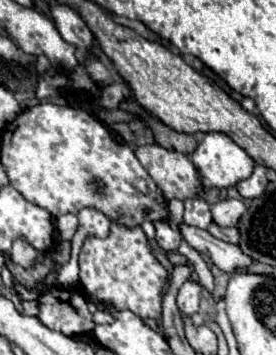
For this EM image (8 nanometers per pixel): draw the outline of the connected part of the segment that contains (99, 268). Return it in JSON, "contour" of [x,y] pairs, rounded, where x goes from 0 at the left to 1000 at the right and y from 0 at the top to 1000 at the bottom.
{"contour":[[[402,620],[402,654],[388,670],[315,665],[286,715],[286,755],[286,800],[308,828],[337,851],[373,856],[395,879],[475,873],[511,896],[583,896],[591,811],[612,794],[612,772],[554,721],[511,637],[453,642]]]}

